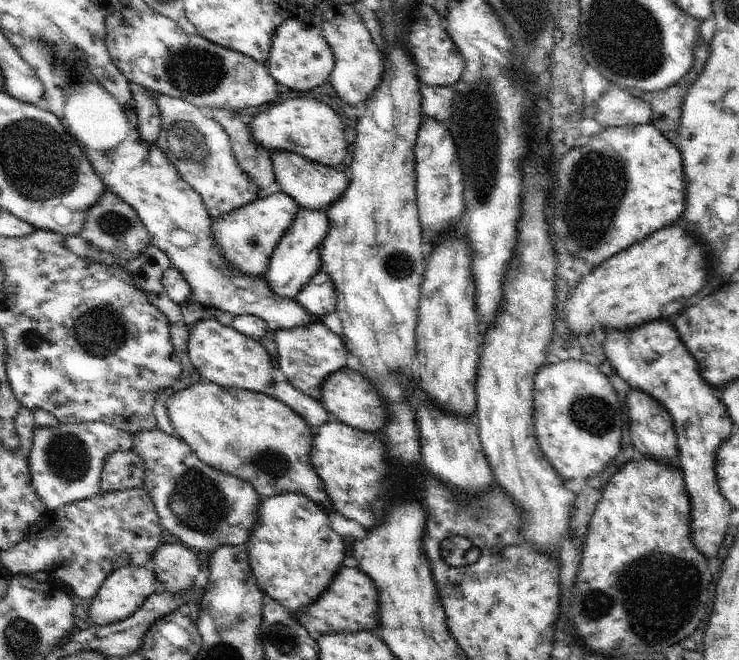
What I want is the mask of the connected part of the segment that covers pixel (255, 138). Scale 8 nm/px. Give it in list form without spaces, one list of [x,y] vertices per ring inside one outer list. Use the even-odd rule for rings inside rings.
[[[300,98],[285,100],[250,120],[252,142],[268,152],[294,152],[326,166],[335,168],[348,155],[344,124],[332,108],[318,100]]]

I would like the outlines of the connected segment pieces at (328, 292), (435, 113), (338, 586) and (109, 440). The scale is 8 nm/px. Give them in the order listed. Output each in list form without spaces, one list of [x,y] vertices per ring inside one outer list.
[[[322,271],[315,274],[298,293],[296,300],[312,315],[321,318],[332,314],[336,306],[336,292],[330,276]]]
[[[420,83],[420,94],[422,94],[422,117],[430,116],[448,122],[456,96],[453,86],[431,87]]]
[[[340,567],[336,572],[330,588],[326,588],[326,592],[306,610],[296,612],[293,616],[298,618],[298,622],[302,624],[308,632],[316,630],[320,634],[338,634],[347,632],[354,634],[355,632],[373,632],[378,633],[380,626],[380,612],[378,612],[378,594],[374,588],[374,582],[362,572],[358,567]]]
[[[104,422],[82,424],[60,423],[56,428],[36,426],[32,450],[28,454],[28,470],[38,500],[48,511],[84,500],[101,492],[101,472],[106,458],[114,452],[130,450],[134,435],[118,430]]]

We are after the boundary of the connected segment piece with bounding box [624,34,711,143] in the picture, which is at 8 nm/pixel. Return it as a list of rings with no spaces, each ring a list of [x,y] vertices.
[[[700,34],[700,40],[694,46],[694,64],[688,74],[678,80],[677,84],[662,92],[644,92],[638,88],[626,87],[624,90],[630,92],[632,96],[640,98],[652,106],[652,120],[650,123],[668,140],[674,143],[678,140],[680,130],[680,119],[686,95],[690,87],[698,80],[700,72],[704,70],[704,64],[711,53],[710,44]]]

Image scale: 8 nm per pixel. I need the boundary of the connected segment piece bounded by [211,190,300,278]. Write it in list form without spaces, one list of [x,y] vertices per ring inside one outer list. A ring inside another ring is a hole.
[[[281,190],[271,196],[257,198],[220,218],[211,218],[212,236],[218,248],[222,248],[222,258],[230,264],[230,268],[236,268],[246,276],[264,278],[272,252],[286,229],[294,222],[298,210],[298,203]]]

